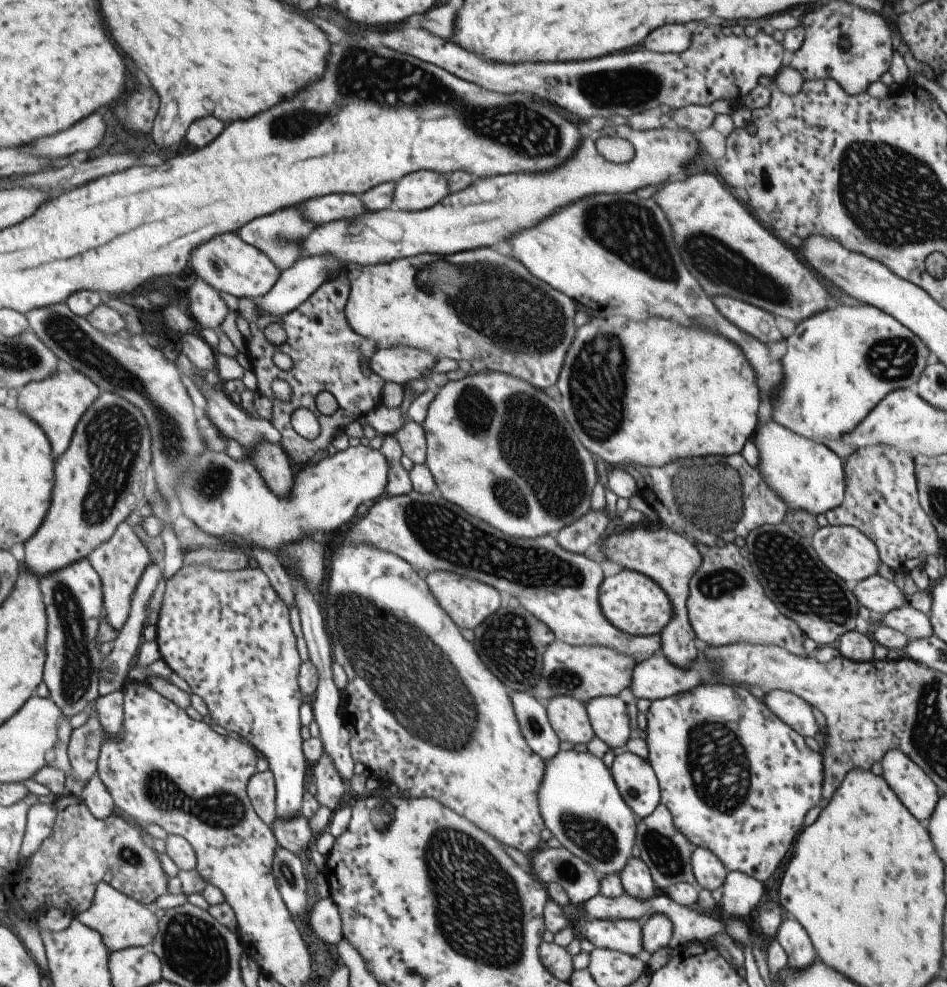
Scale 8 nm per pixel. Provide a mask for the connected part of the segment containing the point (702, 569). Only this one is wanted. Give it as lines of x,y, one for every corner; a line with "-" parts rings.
692,540
692,542
697,552
699,552
701,562
688,580
688,592
684,595
684,598
688,621
693,629
694,635
711,647
727,646
737,643
777,645
792,655
805,657
806,652
801,645
805,634
803,634
802,630
793,620
781,616
777,612
777,608
765,598
761,586
755,580
752,568
749,568
747,560
739,554
739,549
735,543
729,541
725,544
707,546
696,540

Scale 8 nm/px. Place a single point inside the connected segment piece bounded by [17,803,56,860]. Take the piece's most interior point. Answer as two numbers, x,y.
39,819

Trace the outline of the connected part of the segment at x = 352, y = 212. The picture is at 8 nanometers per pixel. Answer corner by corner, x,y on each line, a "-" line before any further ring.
331,194
331,196
309,200
309,202
297,207
300,208
304,217
313,221
316,225
352,220
352,218
369,211
366,210
360,195
352,194

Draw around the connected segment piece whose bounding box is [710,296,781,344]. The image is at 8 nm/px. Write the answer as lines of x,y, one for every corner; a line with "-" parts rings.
713,296
710,299
721,316
762,343
777,342
781,338
773,316
765,310
729,296

